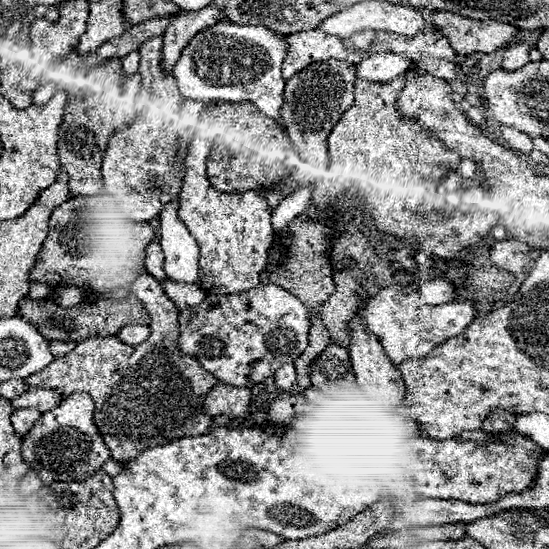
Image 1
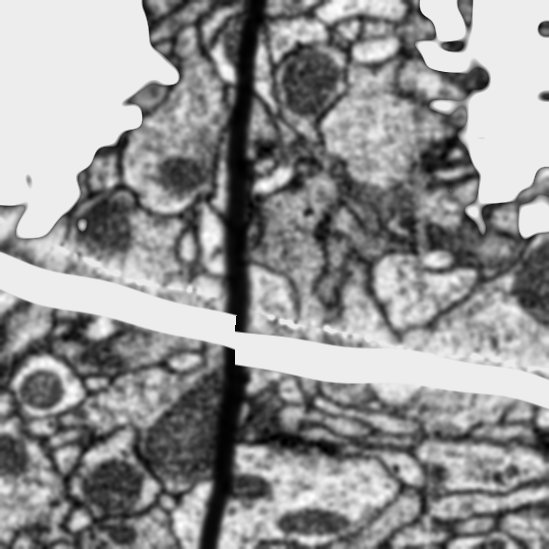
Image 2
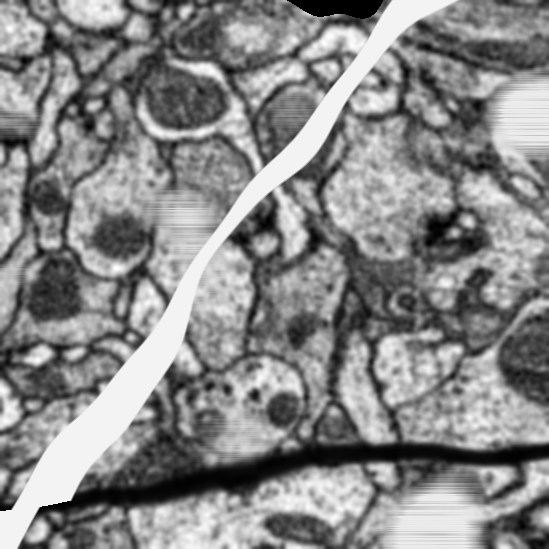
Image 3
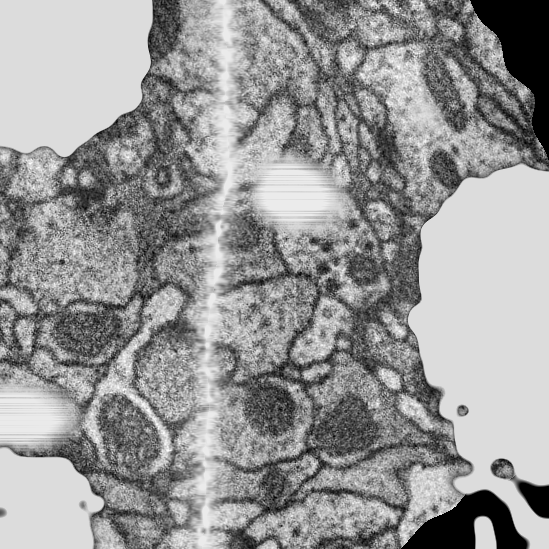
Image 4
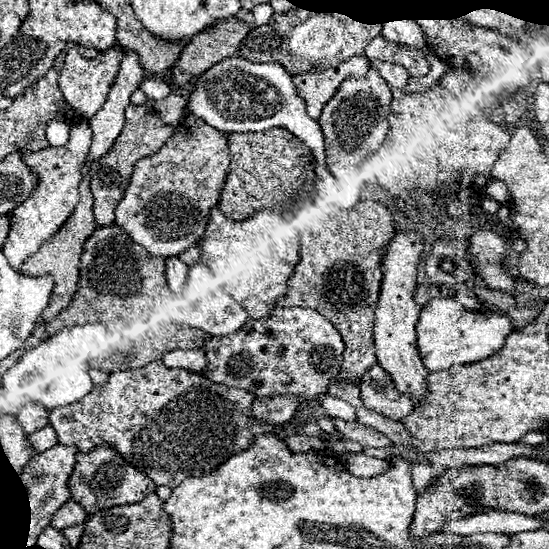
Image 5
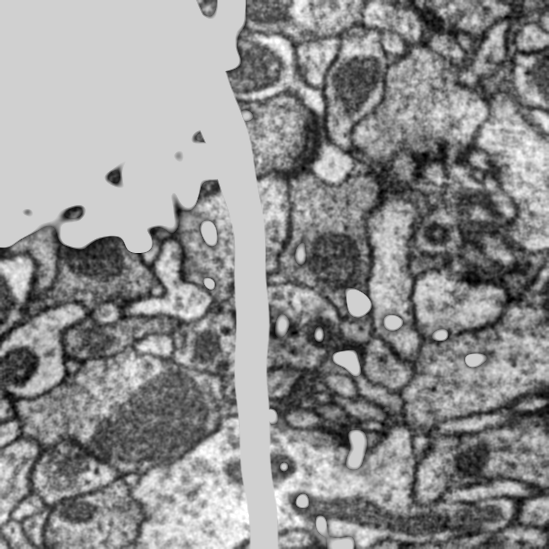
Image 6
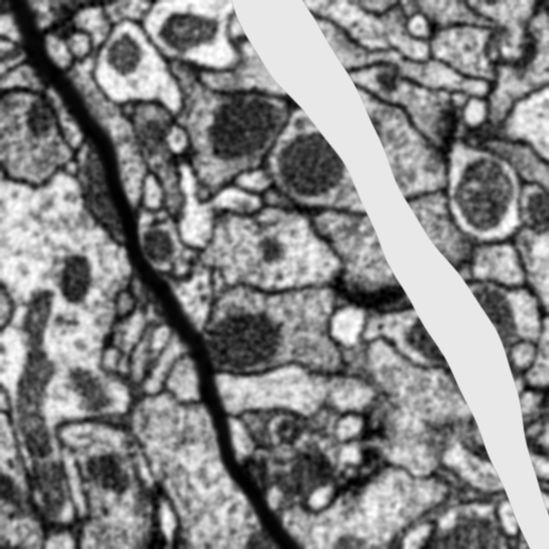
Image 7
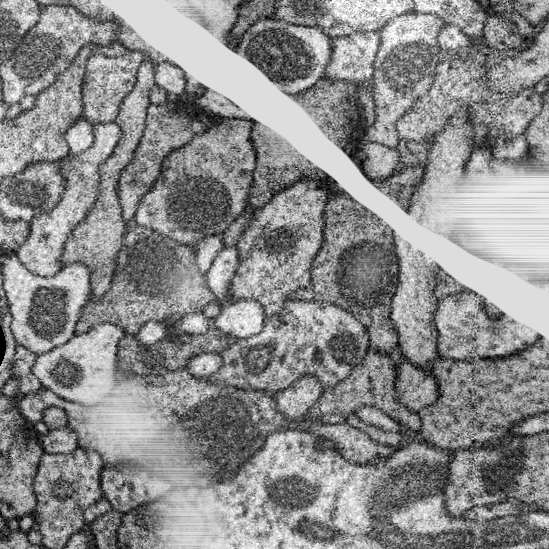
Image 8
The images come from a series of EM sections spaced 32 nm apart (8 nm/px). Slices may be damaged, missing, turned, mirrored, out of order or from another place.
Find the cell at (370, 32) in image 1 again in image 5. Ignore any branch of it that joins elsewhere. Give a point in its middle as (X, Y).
(396, 76)

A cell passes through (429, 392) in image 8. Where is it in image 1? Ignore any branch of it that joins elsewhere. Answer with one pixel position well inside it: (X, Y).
(332, 372)

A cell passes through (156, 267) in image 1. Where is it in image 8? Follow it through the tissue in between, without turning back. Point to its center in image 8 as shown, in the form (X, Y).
(208, 248)

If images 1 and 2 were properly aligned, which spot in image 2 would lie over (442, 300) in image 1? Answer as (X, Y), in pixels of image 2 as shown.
(444, 267)

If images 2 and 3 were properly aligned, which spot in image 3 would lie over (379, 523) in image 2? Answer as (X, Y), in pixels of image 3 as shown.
(357, 534)

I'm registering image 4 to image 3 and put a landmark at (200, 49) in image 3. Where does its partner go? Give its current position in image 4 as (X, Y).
(75, 438)

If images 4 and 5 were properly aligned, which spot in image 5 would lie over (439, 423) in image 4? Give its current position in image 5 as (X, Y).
(63, 349)

